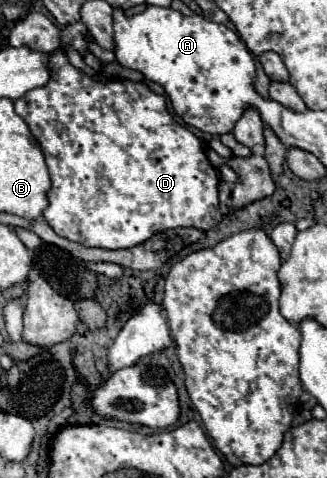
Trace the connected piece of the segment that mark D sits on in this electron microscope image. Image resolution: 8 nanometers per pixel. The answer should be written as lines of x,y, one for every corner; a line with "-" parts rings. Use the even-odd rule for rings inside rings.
62,51
54,53
50,67
54,67
54,79
46,87
36,87
18,99
16,111
42,145
52,179
50,205
42,215
58,235
84,247
128,249
144,243
158,231
176,227
208,231
222,221
216,169
210,165
202,141
168,113
162,95
134,81
100,83
72,67

